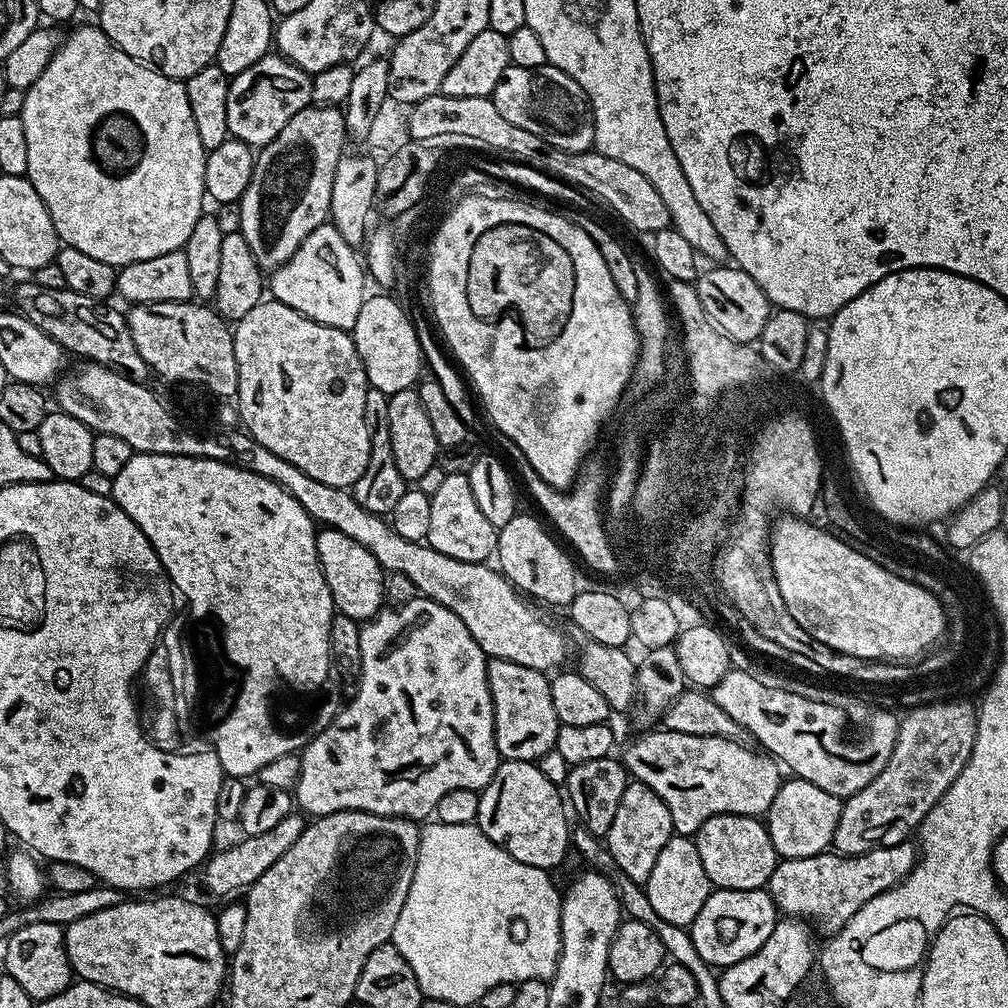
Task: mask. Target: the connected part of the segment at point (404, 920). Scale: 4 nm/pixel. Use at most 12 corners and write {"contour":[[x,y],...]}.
{"contour":[[421,827],[390,941],[429,1000],[551,981],[561,889]]}

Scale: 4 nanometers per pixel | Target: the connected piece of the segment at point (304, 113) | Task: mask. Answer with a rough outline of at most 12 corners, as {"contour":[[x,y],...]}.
{"contour":[[303,108],[259,149],[240,230],[265,273],[329,219],[344,113]]}

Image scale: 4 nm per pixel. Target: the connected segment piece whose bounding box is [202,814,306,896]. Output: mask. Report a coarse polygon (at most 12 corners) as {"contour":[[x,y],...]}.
{"contour":[[303,815],[213,851],[202,865],[216,896],[251,888],[302,834]]}

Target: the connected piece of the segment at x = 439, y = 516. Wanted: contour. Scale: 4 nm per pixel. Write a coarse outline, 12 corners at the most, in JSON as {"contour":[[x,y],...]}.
{"contour":[[450,473],[430,502],[428,547],[475,564],[498,529]]}

